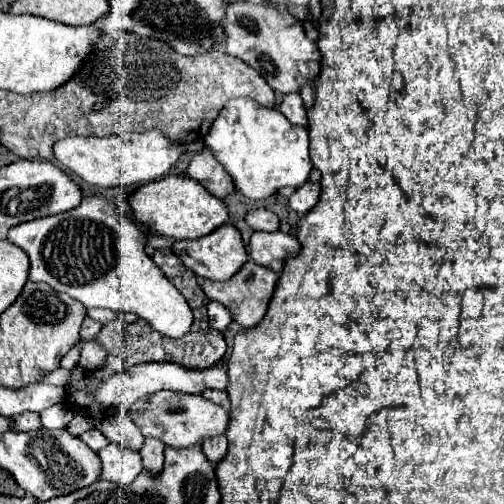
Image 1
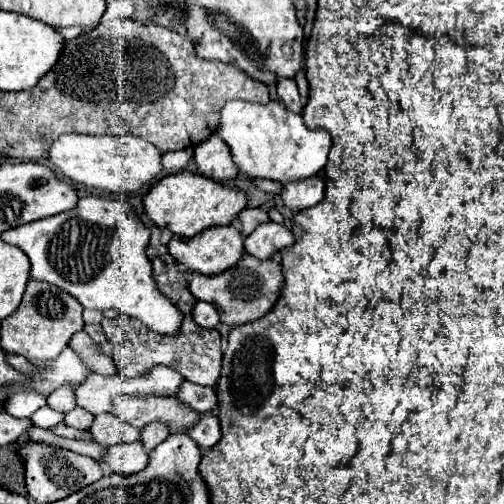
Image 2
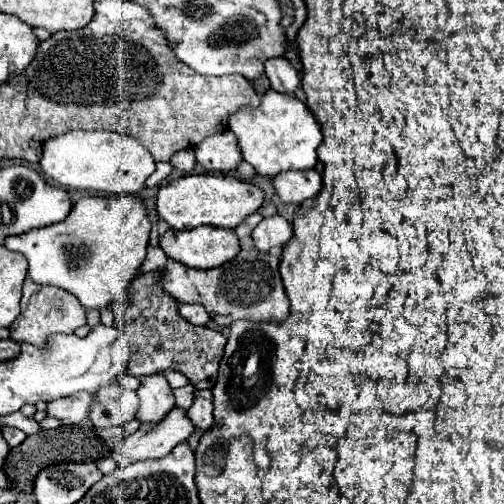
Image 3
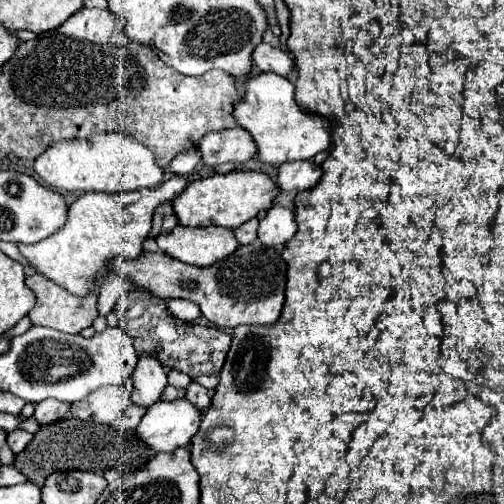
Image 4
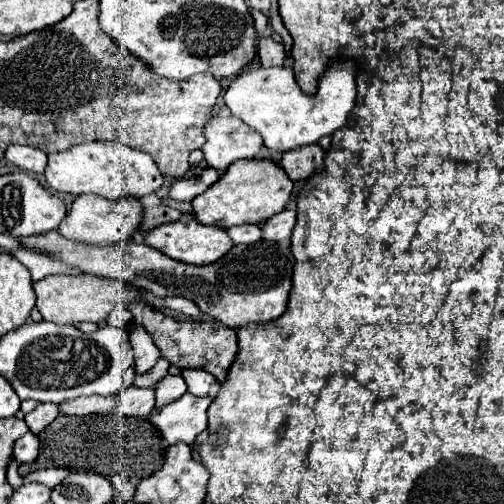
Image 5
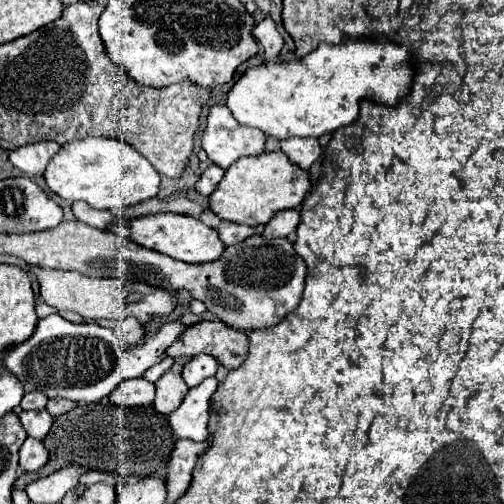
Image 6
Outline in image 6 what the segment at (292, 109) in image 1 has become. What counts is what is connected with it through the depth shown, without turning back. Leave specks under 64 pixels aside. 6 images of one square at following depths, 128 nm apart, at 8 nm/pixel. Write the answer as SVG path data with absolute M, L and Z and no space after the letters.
M266 16L266 18L262 18L256 26L254 26L254 38L260 42L260 46L264 48L264 54L266 54L266 58L268 60L274 60L278 54L280 54L280 50L282 50L282 46L284 46L284 40L282 40L282 36L278 34L278 30L276 30L276 24L274 24L274 20L270 18L270 16Z

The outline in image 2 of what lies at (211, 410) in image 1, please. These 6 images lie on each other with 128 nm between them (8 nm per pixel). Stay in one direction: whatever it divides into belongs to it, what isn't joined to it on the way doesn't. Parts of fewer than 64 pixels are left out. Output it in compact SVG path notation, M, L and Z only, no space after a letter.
M120 394L112 400L112 414L122 422L142 428L152 420L162 420L170 426L170 432L186 432L196 422L198 412L180 404L176 396L140 396Z

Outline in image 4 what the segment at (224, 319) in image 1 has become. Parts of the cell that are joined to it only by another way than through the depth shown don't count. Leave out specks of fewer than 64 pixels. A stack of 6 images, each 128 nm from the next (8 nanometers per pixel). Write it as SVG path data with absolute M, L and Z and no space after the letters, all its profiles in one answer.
M166 300L166 306L172 312L172 316L184 322L194 322L200 316L200 308L188 300Z

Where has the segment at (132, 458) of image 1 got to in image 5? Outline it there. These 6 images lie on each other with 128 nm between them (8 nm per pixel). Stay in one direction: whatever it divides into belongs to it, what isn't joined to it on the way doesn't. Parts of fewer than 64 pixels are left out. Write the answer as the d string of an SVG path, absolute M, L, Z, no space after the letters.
M186 392L180 400L156 410L156 414L152 414L150 420L162 432L168 444L176 442L194 444L196 436L208 426L206 410L210 402L212 402L210 396L198 398Z

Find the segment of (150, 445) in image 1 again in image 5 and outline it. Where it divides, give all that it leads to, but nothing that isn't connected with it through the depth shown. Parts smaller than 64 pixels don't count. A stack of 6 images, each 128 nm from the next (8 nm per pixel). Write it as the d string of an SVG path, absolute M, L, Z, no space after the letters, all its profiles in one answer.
M130 326L128 328L128 338L136 356L136 372L144 374L148 372L156 360L160 358L160 350L152 342L152 336L146 332L144 326Z

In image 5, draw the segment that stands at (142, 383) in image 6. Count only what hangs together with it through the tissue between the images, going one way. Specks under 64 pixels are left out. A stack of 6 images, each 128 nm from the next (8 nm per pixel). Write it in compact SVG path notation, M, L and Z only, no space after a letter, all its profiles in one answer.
M128 386L118 394L118 410L124 416L136 416L136 418L146 418L150 416L154 408L154 388L138 388L138 386Z

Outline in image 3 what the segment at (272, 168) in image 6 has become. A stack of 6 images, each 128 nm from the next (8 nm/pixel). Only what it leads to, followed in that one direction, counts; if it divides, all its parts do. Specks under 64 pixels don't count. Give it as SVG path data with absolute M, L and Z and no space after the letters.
M188 174L160 188L156 198L156 210L174 230L192 230L202 224L236 228L246 216L254 214L264 202L264 192L246 180L238 180L230 174Z

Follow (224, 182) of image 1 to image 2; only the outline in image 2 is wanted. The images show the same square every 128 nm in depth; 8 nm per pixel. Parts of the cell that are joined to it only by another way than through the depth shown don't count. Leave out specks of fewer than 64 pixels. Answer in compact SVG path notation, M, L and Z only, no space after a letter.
M218 134L194 146L194 162L198 172L212 180L226 180L238 174L238 166L232 160L230 148Z

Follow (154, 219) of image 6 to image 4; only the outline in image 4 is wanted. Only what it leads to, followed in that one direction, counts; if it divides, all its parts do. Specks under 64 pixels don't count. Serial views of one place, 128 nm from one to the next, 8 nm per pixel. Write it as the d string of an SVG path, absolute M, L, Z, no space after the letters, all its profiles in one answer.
M182 224L170 232L160 232L156 236L156 244L168 256L192 266L210 266L230 256L238 248L238 242L230 228L188 228Z

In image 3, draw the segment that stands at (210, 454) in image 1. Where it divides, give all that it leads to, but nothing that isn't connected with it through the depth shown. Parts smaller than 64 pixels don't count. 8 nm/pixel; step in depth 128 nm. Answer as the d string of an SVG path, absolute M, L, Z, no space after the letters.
M194 390L194 402L188 408L188 416L190 416L190 420L196 424L196 428L200 432L204 432L204 430L208 430L212 426L212 402L202 398L198 390Z

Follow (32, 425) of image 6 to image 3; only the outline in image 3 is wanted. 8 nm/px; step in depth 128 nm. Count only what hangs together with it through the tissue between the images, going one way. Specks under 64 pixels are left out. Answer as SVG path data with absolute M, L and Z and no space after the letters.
M88 392L58 398L58 400L48 402L46 416L52 416L64 424L80 424L88 416L90 402L92 402L92 394L88 394Z

